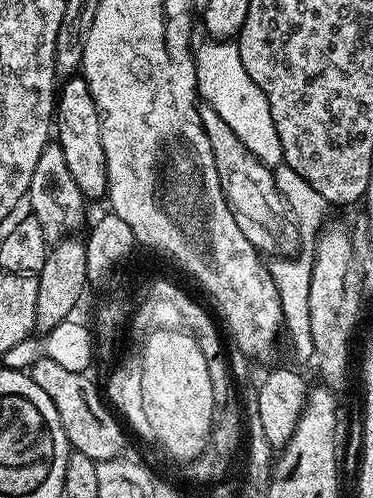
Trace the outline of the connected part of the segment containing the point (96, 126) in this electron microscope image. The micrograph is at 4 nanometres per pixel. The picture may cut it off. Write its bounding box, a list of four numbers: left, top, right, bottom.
[55,75,109,199]

